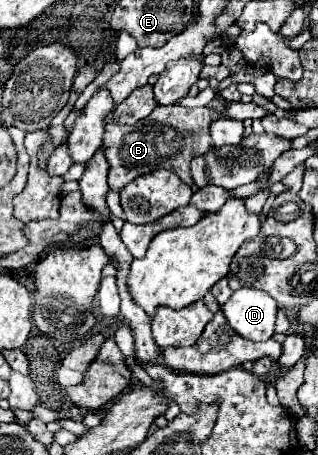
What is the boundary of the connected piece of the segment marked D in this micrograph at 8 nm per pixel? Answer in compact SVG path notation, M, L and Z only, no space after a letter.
M247 287L231 295L231 299L221 307L227 323L245 339L267 341L275 335L277 303L267 293Z

